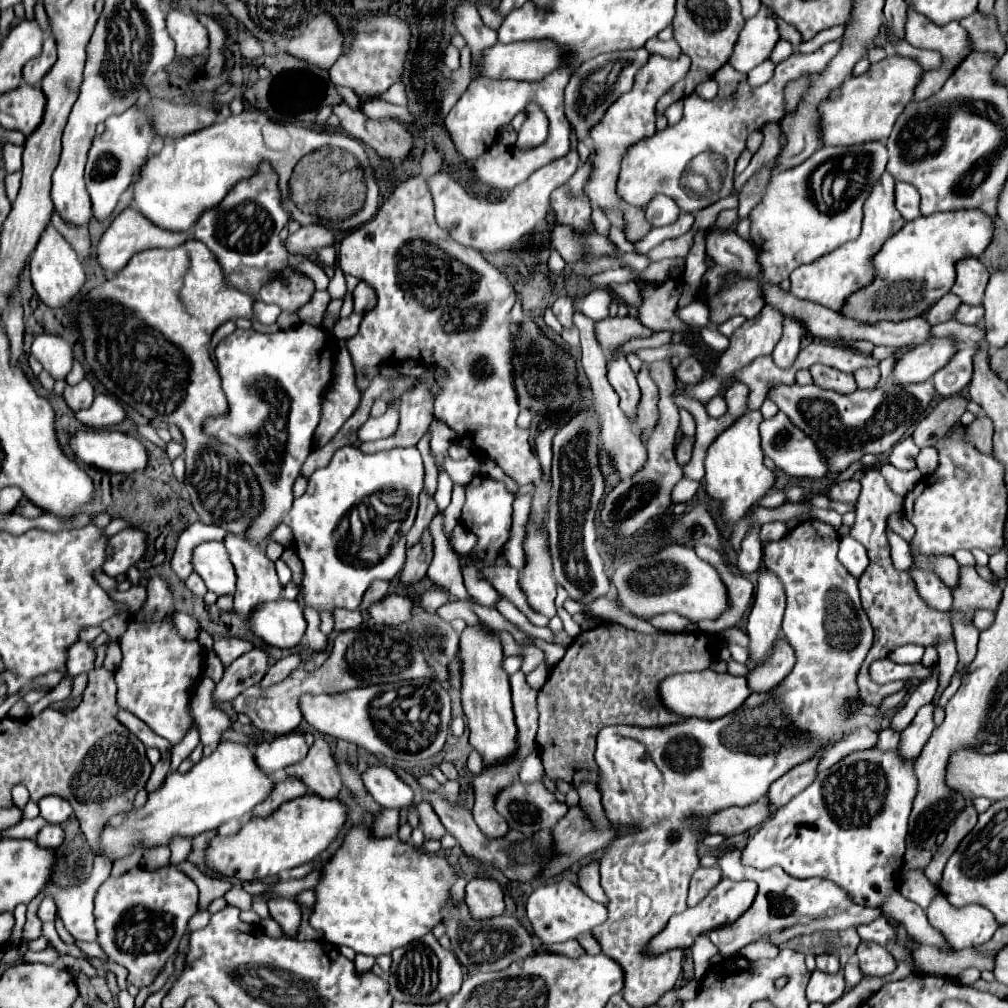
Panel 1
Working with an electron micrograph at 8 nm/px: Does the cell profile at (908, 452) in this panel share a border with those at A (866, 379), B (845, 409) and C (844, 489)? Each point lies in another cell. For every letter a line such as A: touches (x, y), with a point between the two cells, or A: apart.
A: apart
B: touches (894, 445)
C: apart

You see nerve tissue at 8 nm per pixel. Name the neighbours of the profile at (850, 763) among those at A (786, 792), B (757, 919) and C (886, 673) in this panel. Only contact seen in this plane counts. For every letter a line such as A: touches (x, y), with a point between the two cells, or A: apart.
A: touches (796, 795)
B: touches (798, 877)
C: apart

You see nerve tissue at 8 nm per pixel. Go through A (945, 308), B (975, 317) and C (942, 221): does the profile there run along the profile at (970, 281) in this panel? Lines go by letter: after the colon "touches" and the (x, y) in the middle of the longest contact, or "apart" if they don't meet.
A: touches (957, 296)
B: touches (972, 305)
C: touches (955, 268)

